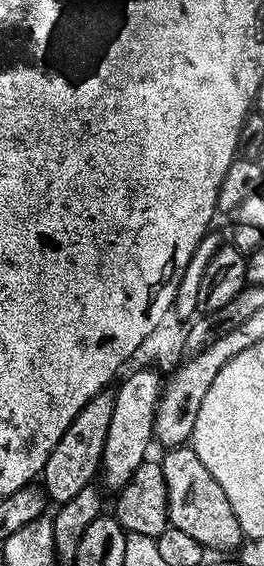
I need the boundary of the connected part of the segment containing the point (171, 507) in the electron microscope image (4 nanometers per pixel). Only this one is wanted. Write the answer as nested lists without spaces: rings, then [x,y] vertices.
[[[191,446],[168,449],[164,453],[165,457],[160,457],[159,463],[163,470],[163,478],[167,482],[167,510],[169,511],[169,522],[172,527],[184,530],[190,538],[195,538],[206,550],[213,548],[233,548],[240,549],[243,543],[239,518],[235,518],[235,510],[231,510],[231,502],[227,494],[223,494],[223,486],[215,482],[211,470],[199,462],[199,454]]]

